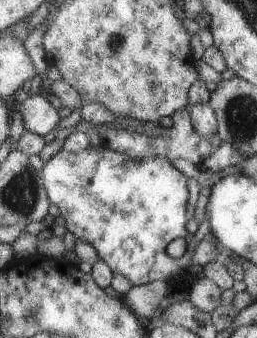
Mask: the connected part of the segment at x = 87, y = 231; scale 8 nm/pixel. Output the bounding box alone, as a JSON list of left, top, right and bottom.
[44,143,201,290]

